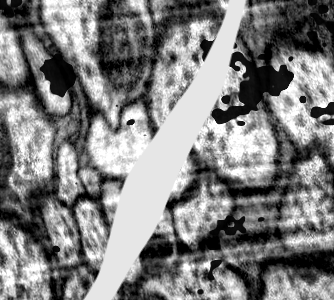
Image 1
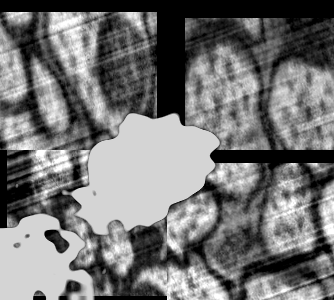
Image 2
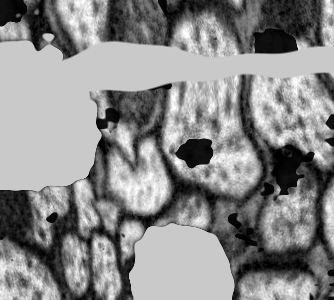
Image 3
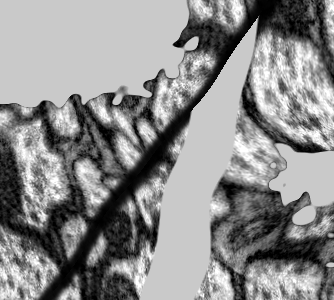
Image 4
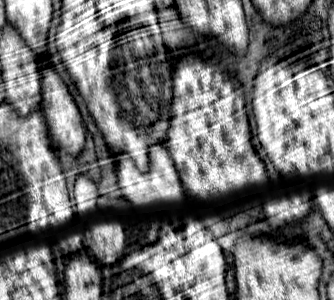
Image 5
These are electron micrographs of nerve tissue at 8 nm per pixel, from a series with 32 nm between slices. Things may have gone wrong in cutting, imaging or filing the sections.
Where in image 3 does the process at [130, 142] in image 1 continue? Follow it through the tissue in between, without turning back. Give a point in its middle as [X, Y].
[146, 190]

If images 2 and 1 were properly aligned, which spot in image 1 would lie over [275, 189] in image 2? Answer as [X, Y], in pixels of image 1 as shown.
[296, 186]

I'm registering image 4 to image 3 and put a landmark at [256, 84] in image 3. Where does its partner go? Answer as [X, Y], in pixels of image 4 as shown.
[258, 68]

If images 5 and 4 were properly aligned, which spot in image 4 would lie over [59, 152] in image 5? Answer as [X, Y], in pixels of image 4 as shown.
[56, 144]

